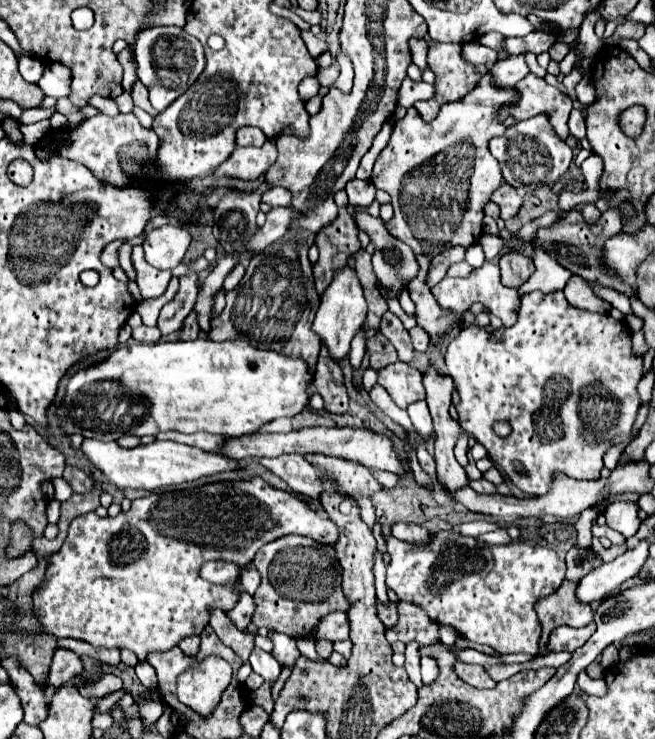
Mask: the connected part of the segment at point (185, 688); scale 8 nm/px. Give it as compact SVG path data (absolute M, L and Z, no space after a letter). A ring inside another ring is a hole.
M206 656L200 664L186 668L178 676L178 700L202 718L208 718L218 706L230 680L232 666L218 656Z

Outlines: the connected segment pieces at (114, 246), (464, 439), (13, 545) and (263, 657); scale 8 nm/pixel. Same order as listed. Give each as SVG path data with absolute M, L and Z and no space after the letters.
M116 240L108 246L108 250L102 252L102 262L108 266L108 268L118 268L118 250L120 246L124 244L124 240Z
M462 434L462 436L456 440L454 450L456 450L456 460L458 460L462 466L466 466L466 464L468 464L468 460L466 460L466 452L468 452L468 436L466 436L466 434Z
M22 520L14 522L10 530L10 544L6 546L6 558L18 558L24 556L26 552L32 552L34 550L32 540L34 540L32 528Z
M254 648L252 654L250 654L250 666L256 674L260 674L266 682L276 682L282 666L274 660L272 654L260 650L260 648Z

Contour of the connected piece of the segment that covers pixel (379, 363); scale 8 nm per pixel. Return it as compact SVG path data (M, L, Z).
M374 334L366 340L366 352L368 352L368 358L370 358L368 366L374 368L374 370L380 370L380 368L398 360L394 346L382 334Z

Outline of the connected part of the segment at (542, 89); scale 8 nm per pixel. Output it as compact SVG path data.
M528 74L518 82L518 92L520 92L520 104L512 108L504 108L500 112L500 120L512 112L512 116L520 120L528 120L540 112L548 114L552 120L552 126L556 128L560 138L568 138L568 114L570 114L570 98L558 92L556 86L550 86L546 80Z

